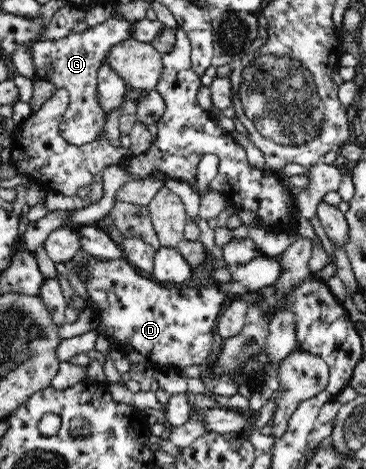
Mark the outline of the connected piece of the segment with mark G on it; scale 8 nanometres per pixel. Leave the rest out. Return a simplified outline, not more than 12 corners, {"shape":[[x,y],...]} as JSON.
{"shape":[[109,16],[85,32],[35,41],[36,77],[65,89],[59,124],[68,144],[93,142],[106,113],[98,70],[131,39]]}

